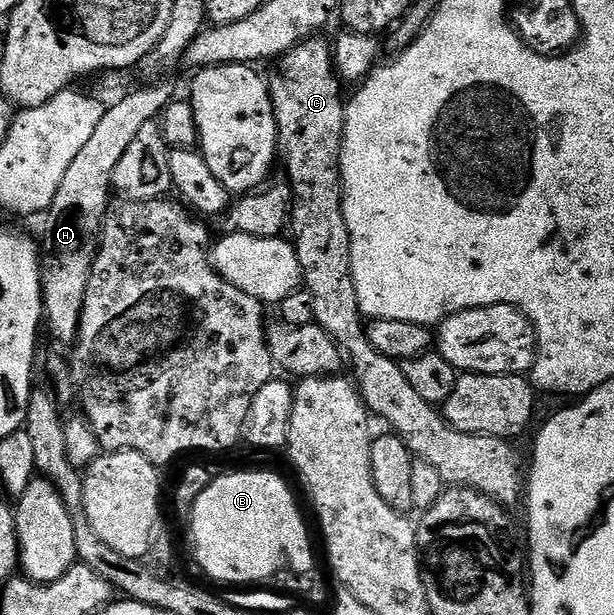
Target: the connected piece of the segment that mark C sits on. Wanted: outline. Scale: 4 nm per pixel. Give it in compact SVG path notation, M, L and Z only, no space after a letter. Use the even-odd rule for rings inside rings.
M310 39L290 49L280 58L281 77L285 80L285 89L273 93L273 114L277 120L277 147L280 160L285 160L285 173L289 176L288 192L291 194L291 240L297 250L299 267L304 288L311 295L313 319L316 325L323 327L327 335L331 335L334 343L341 348L348 364L353 365L352 376L360 392L366 409L374 418L382 417L388 428L407 443L418 461L431 463L435 471L444 479L446 486L474 489L489 497L498 505L512 507L517 496L523 493L523 469L517 466L517 453L508 440L499 437L480 437L478 433L464 433L445 420L434 406L427 404L420 395L415 395L411 383L407 383L407 375L403 375L400 364L392 361L387 355L375 351L371 347L363 314L357 296L351 271L351 255L349 254L349 232L341 214L341 136L345 130L346 102L341 101L342 82L333 68L333 50L330 42Z

